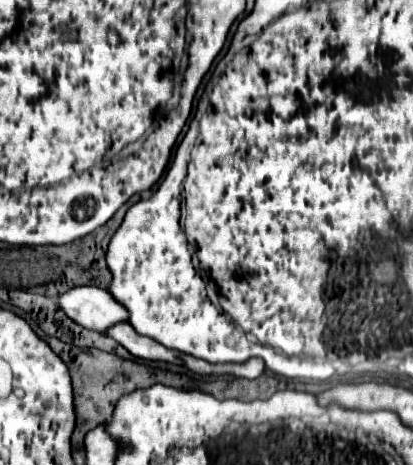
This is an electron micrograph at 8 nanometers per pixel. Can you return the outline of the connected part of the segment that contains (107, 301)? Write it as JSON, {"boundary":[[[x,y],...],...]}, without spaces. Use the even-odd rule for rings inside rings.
{"boundary":[[[75,287],[63,293],[57,303],[75,323],[97,333],[105,333],[109,325],[129,319],[125,307],[109,291],[99,287]]]}

